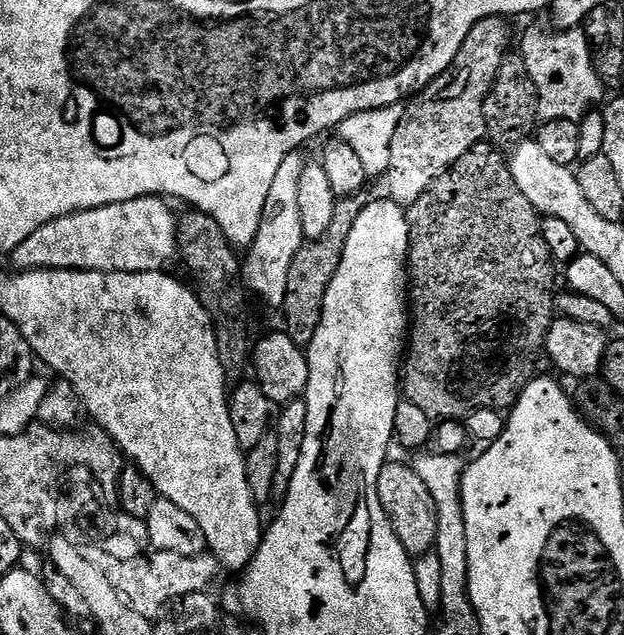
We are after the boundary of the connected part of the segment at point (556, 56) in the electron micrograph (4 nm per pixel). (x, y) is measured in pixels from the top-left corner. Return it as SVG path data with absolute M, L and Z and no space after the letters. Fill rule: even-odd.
M542 27L526 30L520 53L536 83L539 118L542 121L562 118L578 122L597 106L594 104L601 99L604 86L596 75L585 32L579 28L553 32L547 33Z

